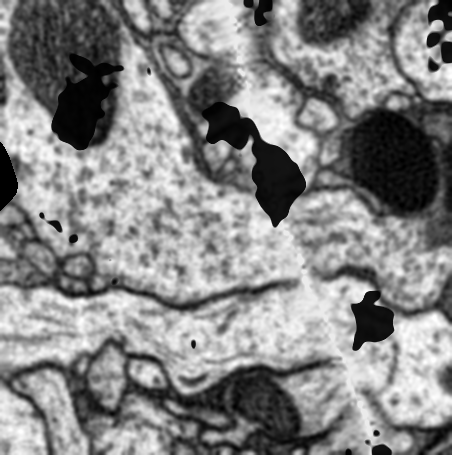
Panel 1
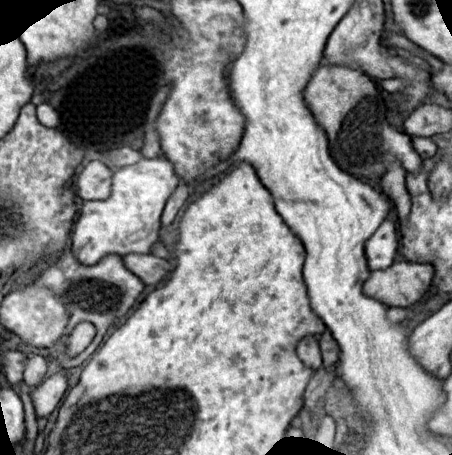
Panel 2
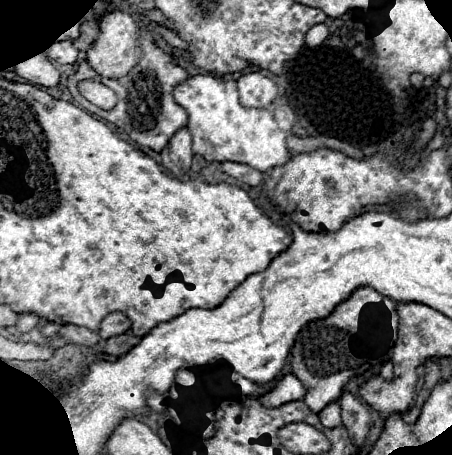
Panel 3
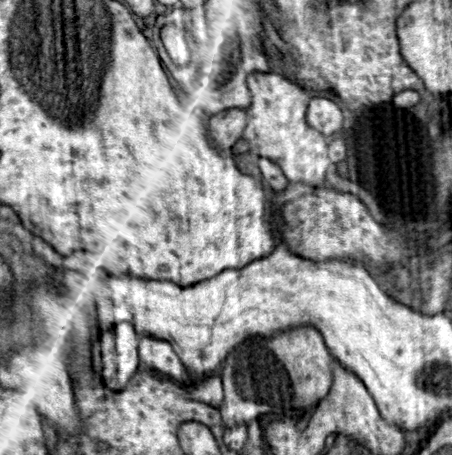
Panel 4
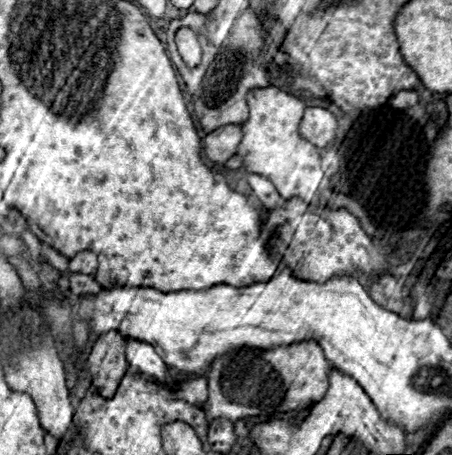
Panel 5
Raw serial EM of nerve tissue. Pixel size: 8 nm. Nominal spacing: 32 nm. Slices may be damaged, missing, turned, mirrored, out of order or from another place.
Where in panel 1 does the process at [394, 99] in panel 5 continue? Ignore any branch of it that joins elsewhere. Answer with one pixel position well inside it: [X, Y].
[399, 103]

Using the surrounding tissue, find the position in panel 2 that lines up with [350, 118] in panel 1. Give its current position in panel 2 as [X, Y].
[84, 153]

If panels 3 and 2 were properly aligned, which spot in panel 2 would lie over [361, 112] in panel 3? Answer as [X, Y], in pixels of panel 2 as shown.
[127, 80]

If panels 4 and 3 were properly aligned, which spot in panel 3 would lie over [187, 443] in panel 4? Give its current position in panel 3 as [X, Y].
[292, 445]

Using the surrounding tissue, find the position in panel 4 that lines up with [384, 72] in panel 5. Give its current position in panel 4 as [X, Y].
[386, 70]

